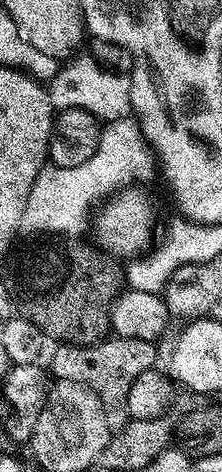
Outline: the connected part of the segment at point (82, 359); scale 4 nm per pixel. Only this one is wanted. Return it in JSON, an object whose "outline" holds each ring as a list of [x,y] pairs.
{"outline":[[[109,336],[95,345],[63,345],[53,346],[54,354],[50,357],[48,369],[55,373],[58,381],[71,381],[88,387],[100,399],[104,407],[104,415],[108,419],[111,430],[117,431],[126,426],[131,420],[128,409],[128,391],[132,383],[139,378],[140,373],[155,368],[158,353],[155,342],[144,339],[124,339],[123,337]]]}

